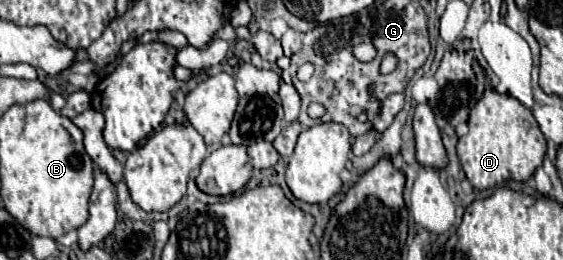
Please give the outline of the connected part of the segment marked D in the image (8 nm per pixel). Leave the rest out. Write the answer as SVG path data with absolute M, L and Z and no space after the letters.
M485 90L469 114L469 132L459 138L457 154L463 172L475 190L487 190L505 180L525 182L541 166L547 142L531 110L511 94Z

